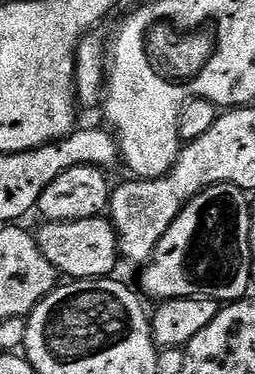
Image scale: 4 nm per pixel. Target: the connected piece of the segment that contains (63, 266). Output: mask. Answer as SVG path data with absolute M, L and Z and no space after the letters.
M94 216L93 218L85 218L84 220L74 220L73 222L47 222L42 225L44 228L40 232L34 233L35 241L39 244L41 254L45 254L45 258L49 258L49 262L53 262L53 266L64 277L71 280L102 280L110 277L111 272L115 268L115 263L120 263L121 253L119 251L119 235L115 232L115 225L110 219L103 216Z

